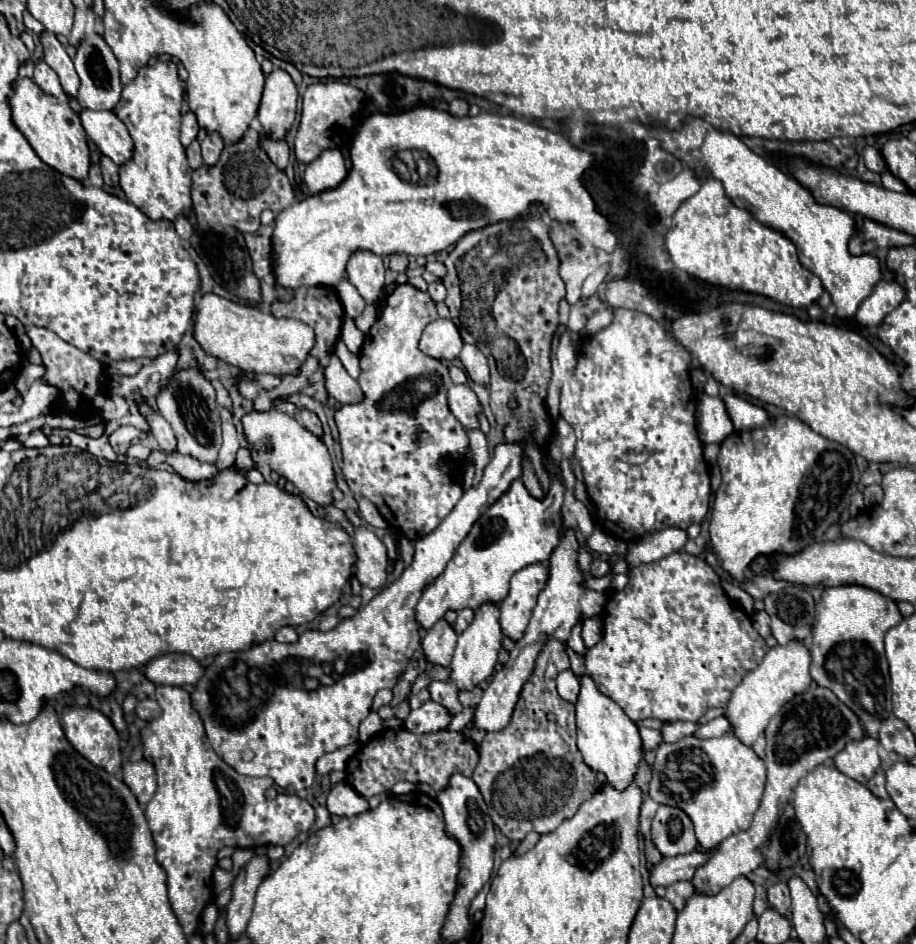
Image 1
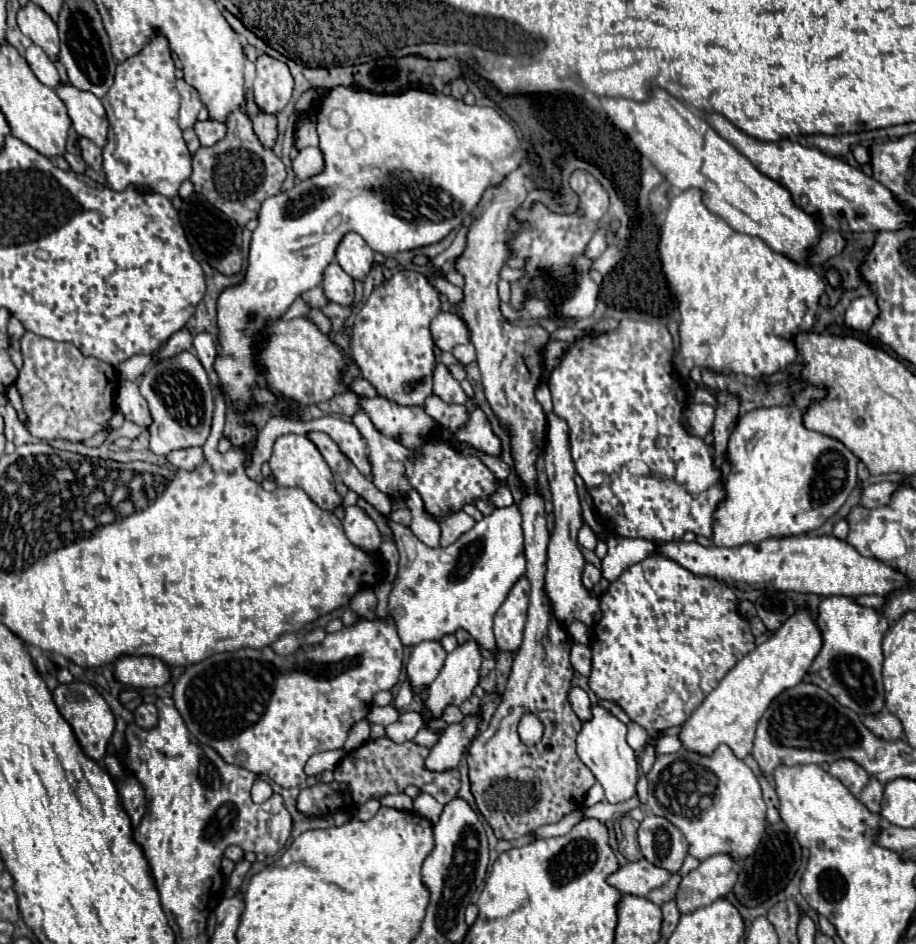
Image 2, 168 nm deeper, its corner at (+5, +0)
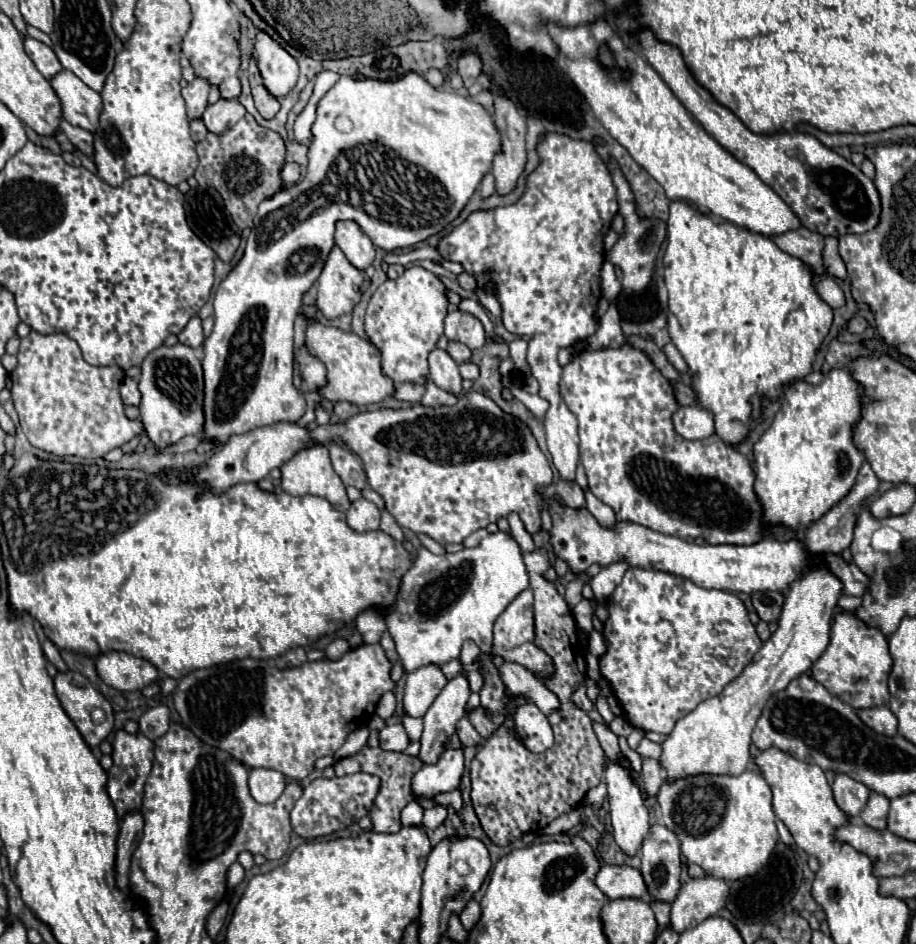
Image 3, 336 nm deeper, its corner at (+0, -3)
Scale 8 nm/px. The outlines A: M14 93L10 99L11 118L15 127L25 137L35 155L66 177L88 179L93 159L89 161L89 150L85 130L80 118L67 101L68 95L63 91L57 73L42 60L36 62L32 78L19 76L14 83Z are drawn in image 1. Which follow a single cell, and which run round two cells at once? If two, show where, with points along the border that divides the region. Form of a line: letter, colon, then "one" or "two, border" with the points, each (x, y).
A: two, border (32, 78), (46, 94), (66, 100)

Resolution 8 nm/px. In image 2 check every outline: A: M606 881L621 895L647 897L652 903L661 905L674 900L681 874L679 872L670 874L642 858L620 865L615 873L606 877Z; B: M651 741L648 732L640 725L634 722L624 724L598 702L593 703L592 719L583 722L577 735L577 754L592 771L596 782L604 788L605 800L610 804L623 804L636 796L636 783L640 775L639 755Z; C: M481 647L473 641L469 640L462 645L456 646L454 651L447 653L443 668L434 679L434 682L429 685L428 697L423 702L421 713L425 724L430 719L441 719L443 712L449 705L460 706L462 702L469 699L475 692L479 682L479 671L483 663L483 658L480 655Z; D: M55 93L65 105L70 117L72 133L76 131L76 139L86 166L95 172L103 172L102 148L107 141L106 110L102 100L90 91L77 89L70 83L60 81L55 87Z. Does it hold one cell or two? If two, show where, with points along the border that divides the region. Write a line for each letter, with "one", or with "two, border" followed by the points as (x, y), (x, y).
A: two, border (671, 874), (659, 886), (647, 896)
B: two, border (627, 724), (626, 742), (638, 755)
C: one
D: two, border (76, 137), (79, 135), (86, 136), (101, 148)

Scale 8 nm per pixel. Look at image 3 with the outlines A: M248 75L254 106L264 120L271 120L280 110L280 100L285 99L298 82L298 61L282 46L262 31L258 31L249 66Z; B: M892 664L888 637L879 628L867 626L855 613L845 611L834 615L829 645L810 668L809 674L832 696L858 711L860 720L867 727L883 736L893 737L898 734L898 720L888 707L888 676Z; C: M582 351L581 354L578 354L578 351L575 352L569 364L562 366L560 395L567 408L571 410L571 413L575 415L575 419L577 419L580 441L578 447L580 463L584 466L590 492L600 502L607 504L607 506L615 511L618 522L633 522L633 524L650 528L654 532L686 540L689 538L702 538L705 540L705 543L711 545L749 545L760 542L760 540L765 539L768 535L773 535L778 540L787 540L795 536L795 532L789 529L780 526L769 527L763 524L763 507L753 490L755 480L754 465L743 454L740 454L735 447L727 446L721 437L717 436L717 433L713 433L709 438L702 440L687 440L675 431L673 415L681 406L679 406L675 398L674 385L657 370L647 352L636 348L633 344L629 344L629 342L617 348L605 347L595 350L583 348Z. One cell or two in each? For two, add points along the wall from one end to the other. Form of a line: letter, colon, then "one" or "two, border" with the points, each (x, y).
A: two, border (251, 57), (255, 60), (262, 84), (279, 100)
B: two, border (887, 705), (866, 707), (858, 711)
C: one

